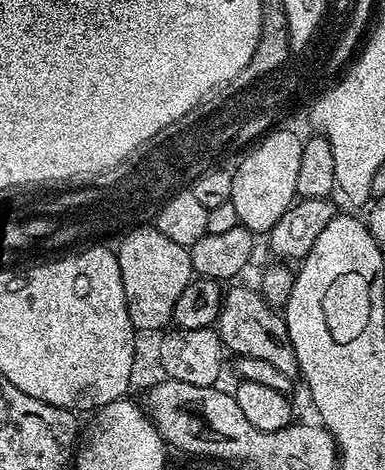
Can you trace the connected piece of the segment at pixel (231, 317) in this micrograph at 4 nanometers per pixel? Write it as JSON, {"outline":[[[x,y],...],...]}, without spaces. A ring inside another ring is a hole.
{"outline":[[[234,286],[224,293],[219,303],[217,329],[224,347],[230,353],[232,350],[235,356],[254,356],[257,360],[266,360],[268,364],[273,364],[273,368],[294,379],[299,374],[299,365],[297,352],[293,352],[293,340],[289,340],[286,317],[276,307],[270,306],[258,289]]]}

